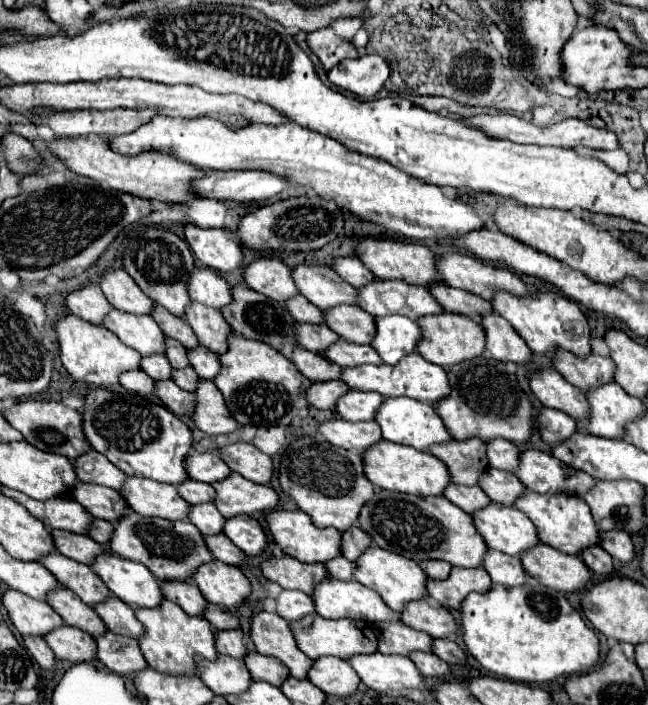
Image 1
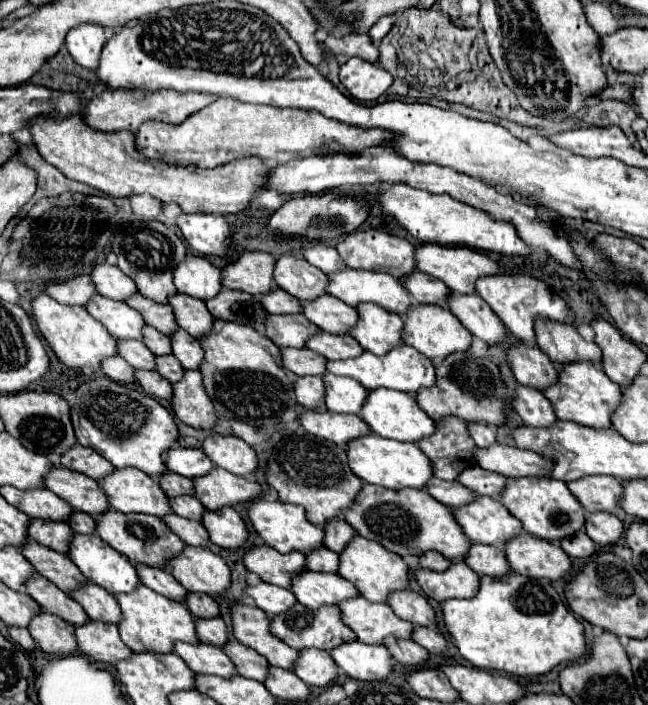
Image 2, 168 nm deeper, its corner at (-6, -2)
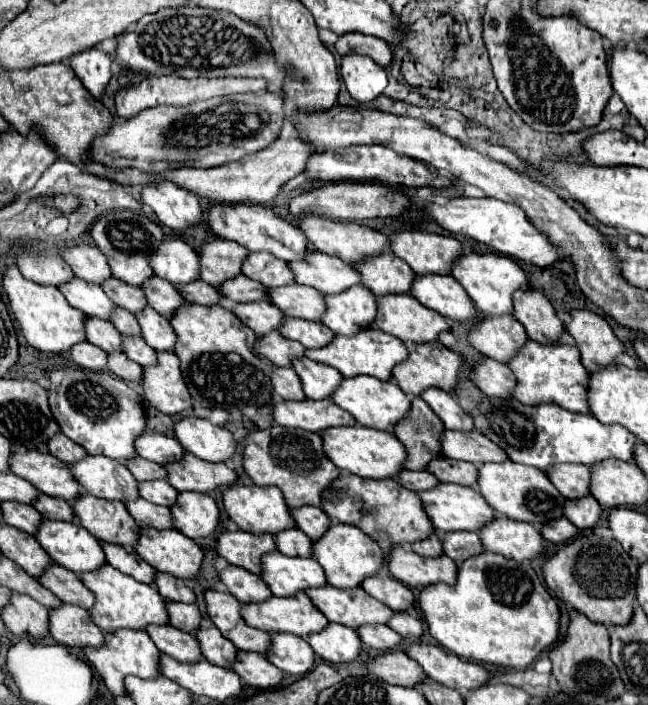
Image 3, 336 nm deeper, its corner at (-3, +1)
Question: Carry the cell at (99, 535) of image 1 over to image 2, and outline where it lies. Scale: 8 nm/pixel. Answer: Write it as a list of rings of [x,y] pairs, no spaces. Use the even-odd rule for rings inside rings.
[[[75,510],[69,516],[67,524],[71,526],[73,532],[79,532],[79,534],[91,534],[91,532],[95,532],[95,520],[93,520],[93,516],[89,516],[85,512],[77,512]]]

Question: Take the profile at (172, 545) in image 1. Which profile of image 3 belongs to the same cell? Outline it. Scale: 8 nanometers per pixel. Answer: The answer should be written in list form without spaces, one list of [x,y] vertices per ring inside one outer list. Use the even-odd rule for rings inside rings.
[[[82,493],[74,501],[74,515],[80,517],[80,525],[96,539],[116,543],[126,549],[136,545],[136,539],[142,531],[142,527],[128,515],[124,503],[98,499],[88,493]]]

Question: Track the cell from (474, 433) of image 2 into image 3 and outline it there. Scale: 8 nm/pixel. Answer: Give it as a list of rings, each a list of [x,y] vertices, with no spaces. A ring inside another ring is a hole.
[[[426,389],[422,399],[436,411],[436,415],[444,421],[446,429],[452,431],[474,431],[474,419],[472,415],[464,413],[458,401],[440,389]]]

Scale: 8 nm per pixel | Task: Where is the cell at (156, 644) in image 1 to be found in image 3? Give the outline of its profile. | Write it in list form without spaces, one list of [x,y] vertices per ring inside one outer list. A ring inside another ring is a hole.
[[[104,567],[100,571],[92,573],[82,573],[80,575],[82,583],[96,595],[96,605],[90,609],[92,621],[102,629],[102,631],[118,631],[118,629],[146,629],[148,625],[170,625],[168,623],[168,609],[166,609],[166,599],[160,597],[154,585],[138,583],[134,577],[120,573],[114,567]]]

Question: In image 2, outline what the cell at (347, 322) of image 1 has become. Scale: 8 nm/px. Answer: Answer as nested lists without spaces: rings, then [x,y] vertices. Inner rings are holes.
[[[329,294],[301,302],[301,314],[329,334],[345,334],[355,324],[355,308]]]

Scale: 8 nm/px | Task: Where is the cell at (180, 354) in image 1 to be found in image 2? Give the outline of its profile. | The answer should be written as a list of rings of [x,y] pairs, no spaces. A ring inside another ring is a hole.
[[[143,326],[143,344],[153,354],[171,354],[171,340],[169,340],[169,336],[157,332],[153,326]]]

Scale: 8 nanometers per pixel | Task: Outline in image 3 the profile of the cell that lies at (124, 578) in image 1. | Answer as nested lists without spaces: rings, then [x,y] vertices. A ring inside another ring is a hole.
[[[44,519],[36,539],[58,565],[74,571],[76,575],[98,571],[106,565],[100,541],[78,523]]]

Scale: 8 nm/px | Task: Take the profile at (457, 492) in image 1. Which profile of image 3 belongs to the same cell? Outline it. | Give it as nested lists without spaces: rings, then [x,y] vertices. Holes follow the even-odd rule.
[[[404,469],[402,473],[400,473],[400,477],[398,477],[398,481],[404,485],[404,487],[408,487],[410,491],[428,491],[428,489],[432,489],[432,487],[436,487],[440,481],[432,475],[432,473],[428,473],[428,471],[408,471],[408,469]]]

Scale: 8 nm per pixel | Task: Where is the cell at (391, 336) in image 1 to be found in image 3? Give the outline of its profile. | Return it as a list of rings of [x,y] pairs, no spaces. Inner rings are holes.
[[[364,285],[350,287],[340,295],[328,295],[326,305],[328,311],[324,313],[322,323],[338,335],[356,335],[374,327],[378,301]]]

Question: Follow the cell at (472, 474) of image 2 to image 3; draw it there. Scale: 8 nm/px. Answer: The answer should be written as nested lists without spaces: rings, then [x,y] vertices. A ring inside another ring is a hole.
[[[434,459],[428,465],[428,471],[434,473],[444,483],[458,483],[464,487],[476,487],[478,467],[466,461],[452,461],[452,459]]]

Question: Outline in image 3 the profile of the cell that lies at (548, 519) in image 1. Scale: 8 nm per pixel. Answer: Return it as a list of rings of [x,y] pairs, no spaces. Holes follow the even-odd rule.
[[[514,461],[484,463],[478,467],[478,475],[480,475],[478,477],[480,493],[500,515],[530,523],[534,527],[540,527],[544,523],[550,523],[552,519],[564,517],[564,505],[566,505],[564,495],[560,495],[560,491],[552,485],[548,475],[536,467],[520,465]]]

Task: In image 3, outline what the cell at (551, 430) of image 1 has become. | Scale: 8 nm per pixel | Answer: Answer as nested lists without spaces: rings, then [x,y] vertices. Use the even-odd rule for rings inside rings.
[[[484,359],[470,375],[470,379],[488,397],[498,397],[498,399],[508,399],[508,397],[512,399],[512,391],[516,387],[516,377],[512,375],[512,369],[494,359]]]

